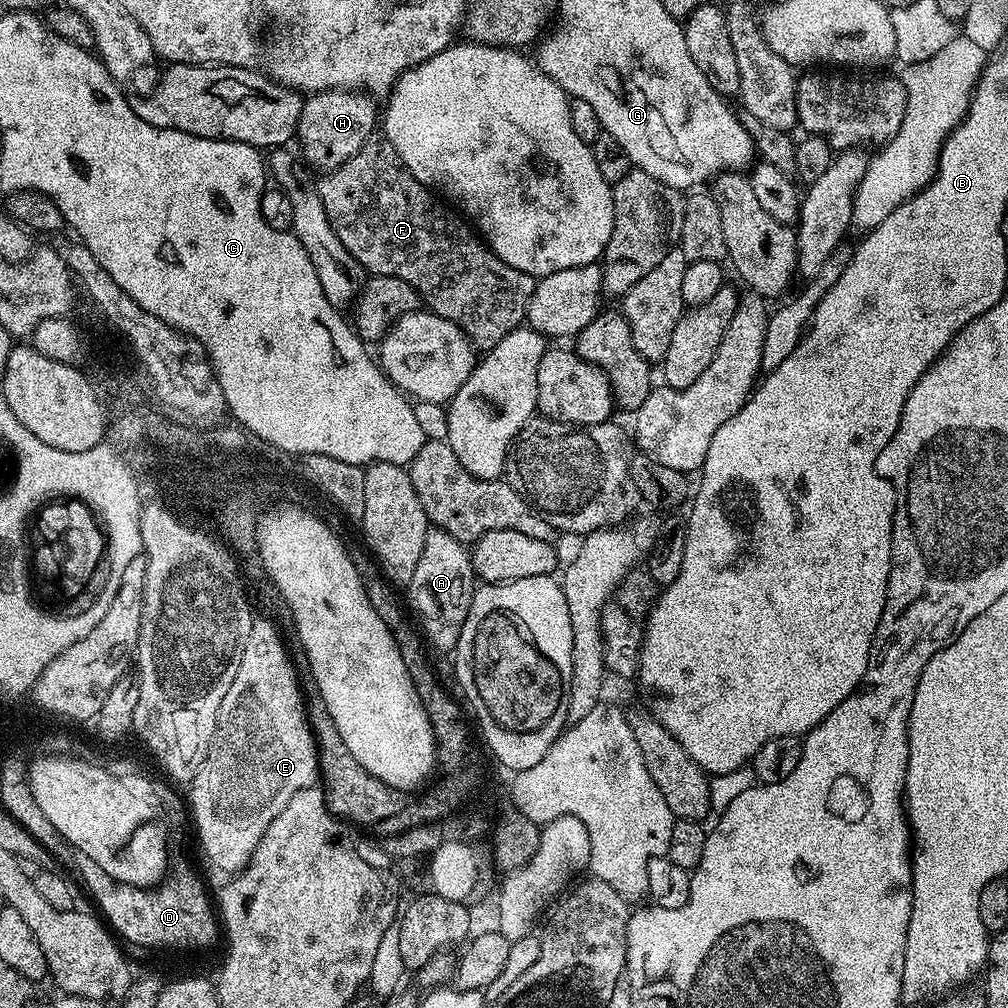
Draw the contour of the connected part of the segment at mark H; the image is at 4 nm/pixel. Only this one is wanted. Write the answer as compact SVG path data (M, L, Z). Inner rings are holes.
M332 88L329 92L314 92L305 99L302 106L302 118L296 127L295 139L300 140L299 151L304 151L303 159L307 161L313 169L320 168L321 173L333 172L342 162L346 162L367 142L369 136L373 135L375 126L378 124L378 104L377 101L368 94L357 94L347 88Z

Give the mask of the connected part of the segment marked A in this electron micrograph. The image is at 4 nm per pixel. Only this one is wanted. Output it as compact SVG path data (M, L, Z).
M429 527L426 542L422 542L418 570L414 570L414 578L410 578L406 589L408 600L420 619L419 627L429 645L432 643L436 648L455 649L466 622L466 614L470 614L470 602L477 587L478 577L472 568L471 551L458 538L446 534L446 530Z

